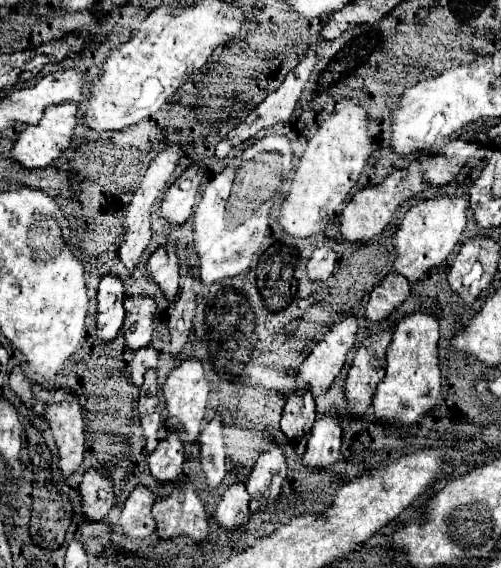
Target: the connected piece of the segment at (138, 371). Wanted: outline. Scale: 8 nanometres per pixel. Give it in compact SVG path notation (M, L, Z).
M151 346L140 348L135 351L134 358L128 367L130 380L134 386L142 386L142 378L149 369L157 369L158 367L158 352Z

